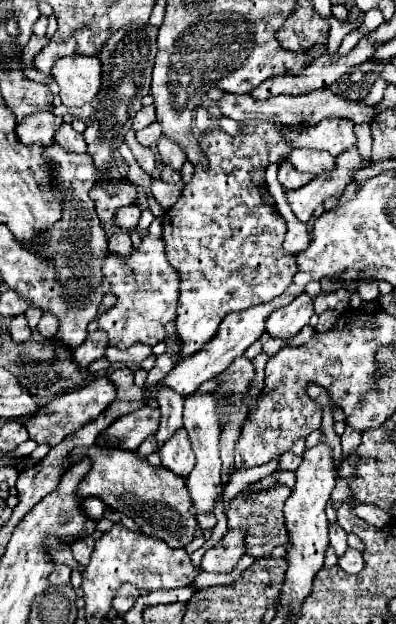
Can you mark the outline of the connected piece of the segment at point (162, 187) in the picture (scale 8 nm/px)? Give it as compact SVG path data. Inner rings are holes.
M154 180L154 182L152 182L152 192L154 192L154 196L158 198L158 202L168 210L168 208L172 208L172 206L176 204L176 200L180 198L182 186L184 186L184 184L166 184L166 182L162 182L162 180Z

